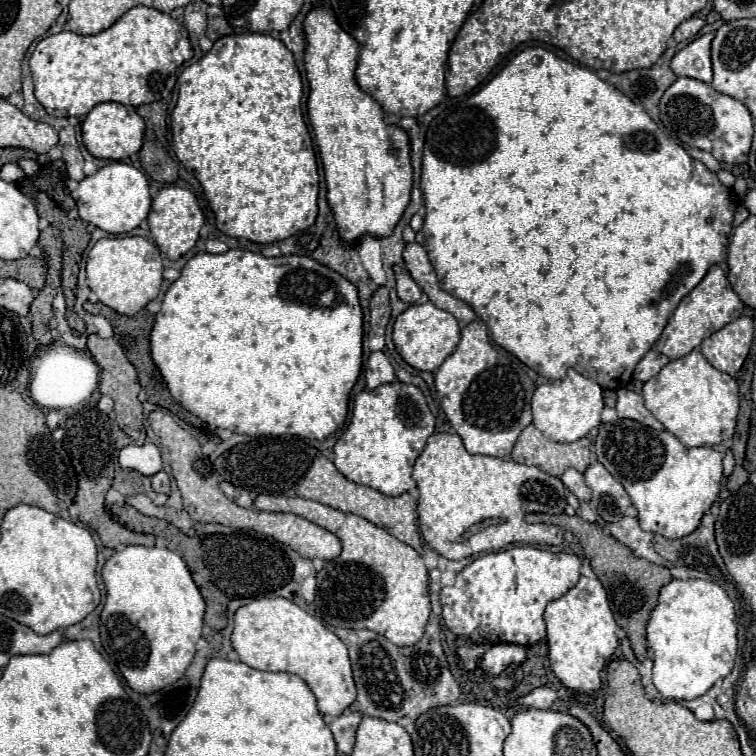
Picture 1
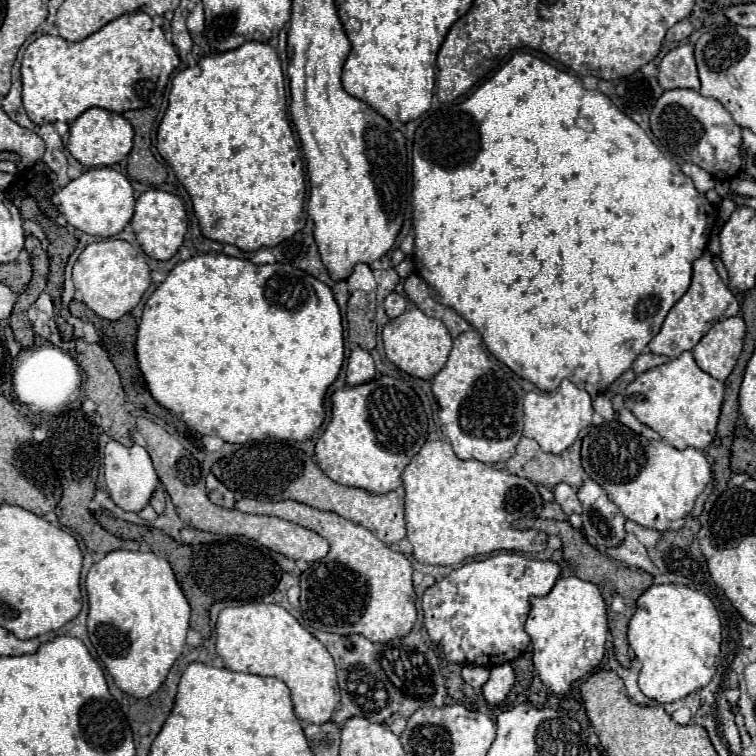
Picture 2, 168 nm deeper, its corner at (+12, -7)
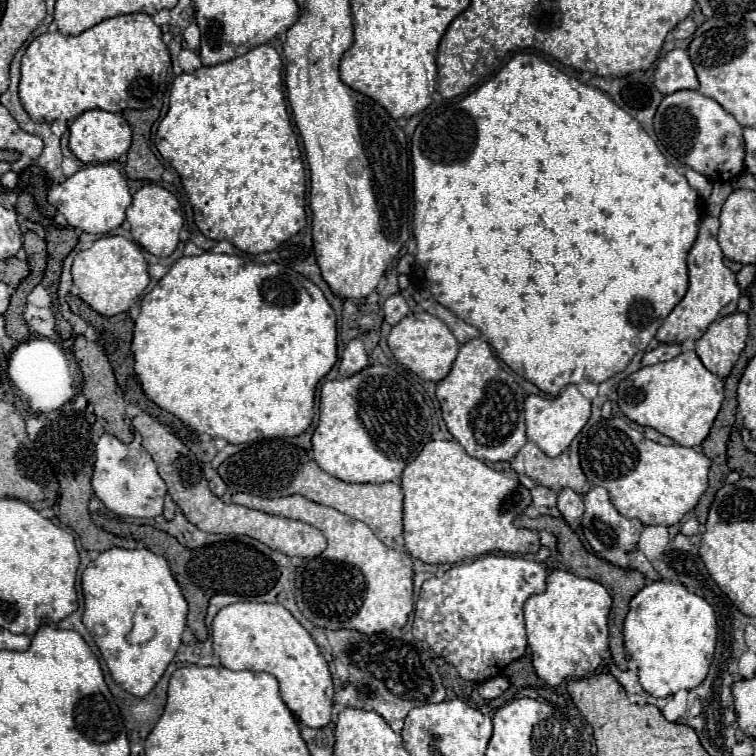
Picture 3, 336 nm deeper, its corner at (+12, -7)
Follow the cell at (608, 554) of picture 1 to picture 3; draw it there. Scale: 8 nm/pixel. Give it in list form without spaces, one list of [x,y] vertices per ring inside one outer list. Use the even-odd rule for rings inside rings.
[[[518,515],[516,521],[514,521],[516,527],[526,527],[526,529],[544,529],[544,531],[550,531],[556,535],[558,539],[558,559],[560,563],[574,575],[578,577],[584,577],[584,579],[592,579],[592,581],[598,581],[600,585],[604,585],[608,589],[608,593],[612,595],[612,609],[610,609],[610,615],[608,615],[608,627],[610,627],[610,651],[612,651],[612,659],[614,663],[620,667],[620,669],[626,669],[628,667],[628,659],[626,659],[626,653],[624,653],[624,633],[622,633],[622,623],[624,623],[624,617],[628,615],[628,603],[630,599],[646,585],[646,579],[640,571],[634,571],[634,569],[622,569],[622,567],[616,567],[604,559],[600,559],[598,555],[586,551],[586,547],[582,545],[580,537],[566,525],[564,519],[556,519],[556,517],[536,517],[536,519],[530,519],[526,515]]]

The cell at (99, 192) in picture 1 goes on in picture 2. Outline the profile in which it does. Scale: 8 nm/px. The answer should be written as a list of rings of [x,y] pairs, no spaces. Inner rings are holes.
[[[96,167],[84,171],[78,179],[72,179],[66,187],[62,187],[52,197],[52,203],[58,207],[58,211],[66,217],[70,225],[96,237],[118,235],[134,215],[134,191],[128,179],[110,167]]]

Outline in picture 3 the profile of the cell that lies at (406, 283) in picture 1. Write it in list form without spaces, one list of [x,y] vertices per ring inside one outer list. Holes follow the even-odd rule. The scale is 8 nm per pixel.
[[[396,293],[396,295],[392,295],[392,297],[388,297],[388,299],[384,301],[382,311],[384,311],[386,321],[388,321],[390,325],[396,325],[404,315],[408,315],[408,305],[406,305],[404,297]]]

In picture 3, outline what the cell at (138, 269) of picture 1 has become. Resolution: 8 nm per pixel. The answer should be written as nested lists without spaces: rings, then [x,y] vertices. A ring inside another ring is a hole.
[[[116,235],[100,237],[90,249],[80,251],[72,263],[72,277],[72,293],[106,317],[128,311],[150,283],[148,265],[144,261],[140,245]]]

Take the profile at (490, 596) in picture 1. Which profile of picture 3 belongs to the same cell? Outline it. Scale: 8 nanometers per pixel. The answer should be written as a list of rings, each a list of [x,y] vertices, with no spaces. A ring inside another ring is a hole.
[[[486,555],[470,563],[454,565],[442,577],[424,581],[418,603],[416,603],[412,633],[416,639],[426,641],[436,651],[436,655],[444,657],[450,665],[454,665],[462,679],[482,683],[490,677],[500,675],[506,665],[510,665],[512,661],[524,655],[526,629],[524,629],[522,607],[528,597],[544,593],[546,577],[548,577],[548,571],[542,563],[528,561],[522,557]]]

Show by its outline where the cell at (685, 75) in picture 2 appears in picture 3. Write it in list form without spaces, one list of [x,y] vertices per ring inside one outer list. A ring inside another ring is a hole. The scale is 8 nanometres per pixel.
[[[674,49],[660,59],[654,73],[654,85],[664,95],[682,89],[698,89],[696,71],[686,49]]]

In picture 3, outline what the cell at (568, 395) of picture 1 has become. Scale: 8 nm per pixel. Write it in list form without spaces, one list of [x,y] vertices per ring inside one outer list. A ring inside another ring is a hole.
[[[576,385],[564,387],[560,391],[560,395],[556,395],[556,397],[528,395],[524,409],[526,409],[526,435],[548,457],[558,457],[590,419],[590,401],[586,397],[582,397],[582,393],[578,391]]]

